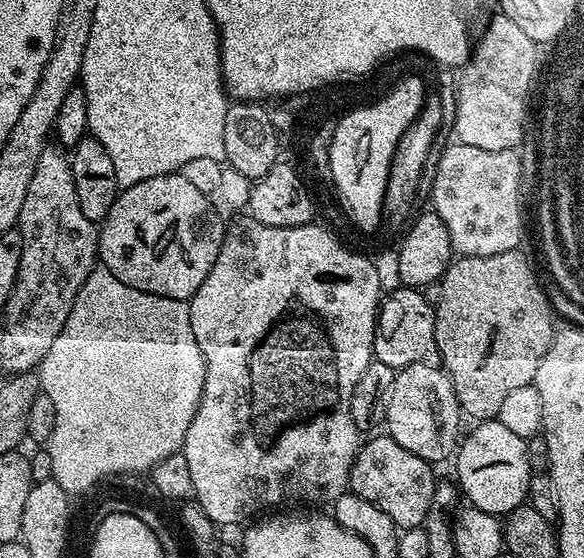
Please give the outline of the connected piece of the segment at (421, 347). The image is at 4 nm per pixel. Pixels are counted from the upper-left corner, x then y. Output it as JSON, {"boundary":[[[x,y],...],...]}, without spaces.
{"boundary":[[[400,286],[394,292],[386,293],[375,317],[374,359],[398,370],[430,361],[435,355],[435,310],[425,300],[422,291]]]}

